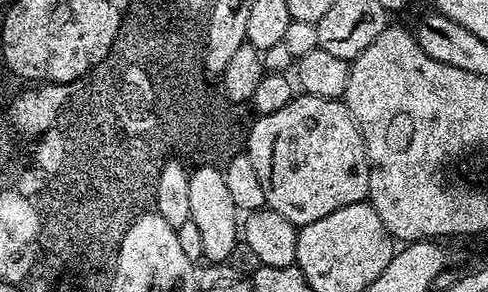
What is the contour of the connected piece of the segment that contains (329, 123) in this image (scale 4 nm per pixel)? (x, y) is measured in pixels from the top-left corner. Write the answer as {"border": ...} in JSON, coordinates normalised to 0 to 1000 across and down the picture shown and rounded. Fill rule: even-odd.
{"border":[[[627,322],[607,325],[576,377],[531,397],[510,445],[510,555],[527,579],[535,640],[543,651],[543,702],[557,712],[592,764],[619,774],[699,719],[699,705],[723,705],[752,685],[758,562],[752,558],[748,486],[740,473],[727,408],[715,390],[701,339],[676,342]]]}

